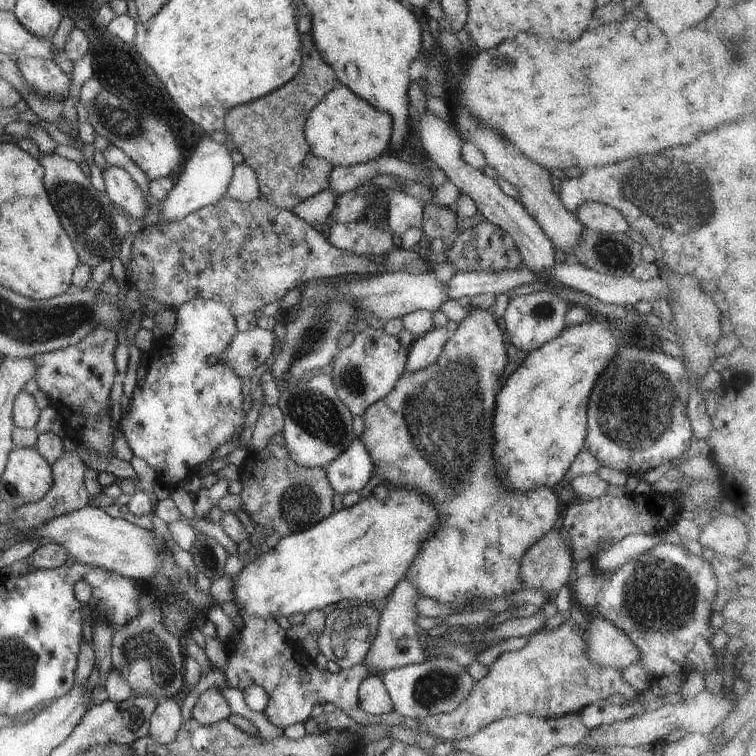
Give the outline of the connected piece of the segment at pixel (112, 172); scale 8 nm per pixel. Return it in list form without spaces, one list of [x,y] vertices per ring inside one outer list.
[[[100,163],[100,165],[106,193],[112,204],[122,208],[134,220],[142,220],[148,210],[148,200],[146,200],[146,194],[140,190],[140,186],[123,168],[109,166],[105,163]]]

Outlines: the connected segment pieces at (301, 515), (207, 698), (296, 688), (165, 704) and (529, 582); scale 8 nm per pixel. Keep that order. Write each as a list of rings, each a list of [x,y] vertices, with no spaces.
[[[283,433],[272,436],[270,442],[256,453],[248,452],[240,466],[242,509],[251,521],[263,526],[263,549],[274,548],[279,540],[294,531],[314,526],[334,512],[332,498],[334,490],[326,470],[322,467],[304,467],[296,464],[290,456]]]
[[[216,686],[204,691],[192,709],[192,719],[203,725],[211,725],[219,720],[227,719],[230,714],[232,714],[230,704],[222,696],[222,690]]]
[[[242,612],[241,616],[243,630],[237,632],[239,642],[229,643],[227,647],[228,658],[223,670],[226,682],[228,687],[241,691],[253,683],[262,686],[269,696],[267,707],[263,710],[264,716],[280,728],[285,729],[296,722],[304,723],[311,717],[316,704],[331,703],[344,713],[354,710],[359,705],[360,683],[370,674],[378,674],[378,670],[368,668],[364,662],[336,673],[328,669],[320,670],[298,643],[294,643],[294,648],[288,644],[287,631],[278,625],[276,619],[252,618],[246,612]]]
[[[170,697],[161,700],[154,709],[150,720],[149,735],[160,746],[168,746],[176,740],[184,722],[180,711],[180,698]]]
[[[557,520],[557,526],[550,529],[550,532],[543,536],[530,550],[524,554],[520,566],[520,582],[524,582],[523,588],[530,590],[544,590],[548,599],[553,600],[562,586],[568,585],[570,572],[572,572],[573,556],[568,552],[566,539],[562,538],[562,521]]]

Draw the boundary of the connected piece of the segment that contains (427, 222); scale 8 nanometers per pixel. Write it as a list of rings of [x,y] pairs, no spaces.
[[[428,202],[424,207],[424,220],[421,229],[431,240],[442,238],[447,242],[455,238],[455,230],[460,219],[450,207]]]

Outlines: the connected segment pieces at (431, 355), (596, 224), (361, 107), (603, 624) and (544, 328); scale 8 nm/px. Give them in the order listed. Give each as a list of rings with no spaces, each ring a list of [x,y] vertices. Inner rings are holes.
[[[438,326],[415,339],[409,347],[408,362],[404,370],[418,372],[436,362],[437,355],[442,354],[450,333],[447,327]]]
[[[582,202],[574,212],[581,224],[596,232],[626,233],[629,224],[620,210],[601,202]]]
[[[342,84],[324,95],[324,98],[310,110],[304,134],[310,152],[335,166],[356,166],[370,162],[388,150],[392,136],[392,116],[374,108],[361,96]]]
[[[591,618],[589,623],[584,628],[584,638],[588,640],[588,660],[598,666],[617,669],[638,663],[640,650],[624,634],[624,630],[618,630],[612,622],[602,618]]]
[[[548,291],[512,297],[503,316],[504,330],[510,334],[511,345],[530,353],[556,338],[565,327],[566,312],[571,305],[572,303],[562,299],[559,294]]]

